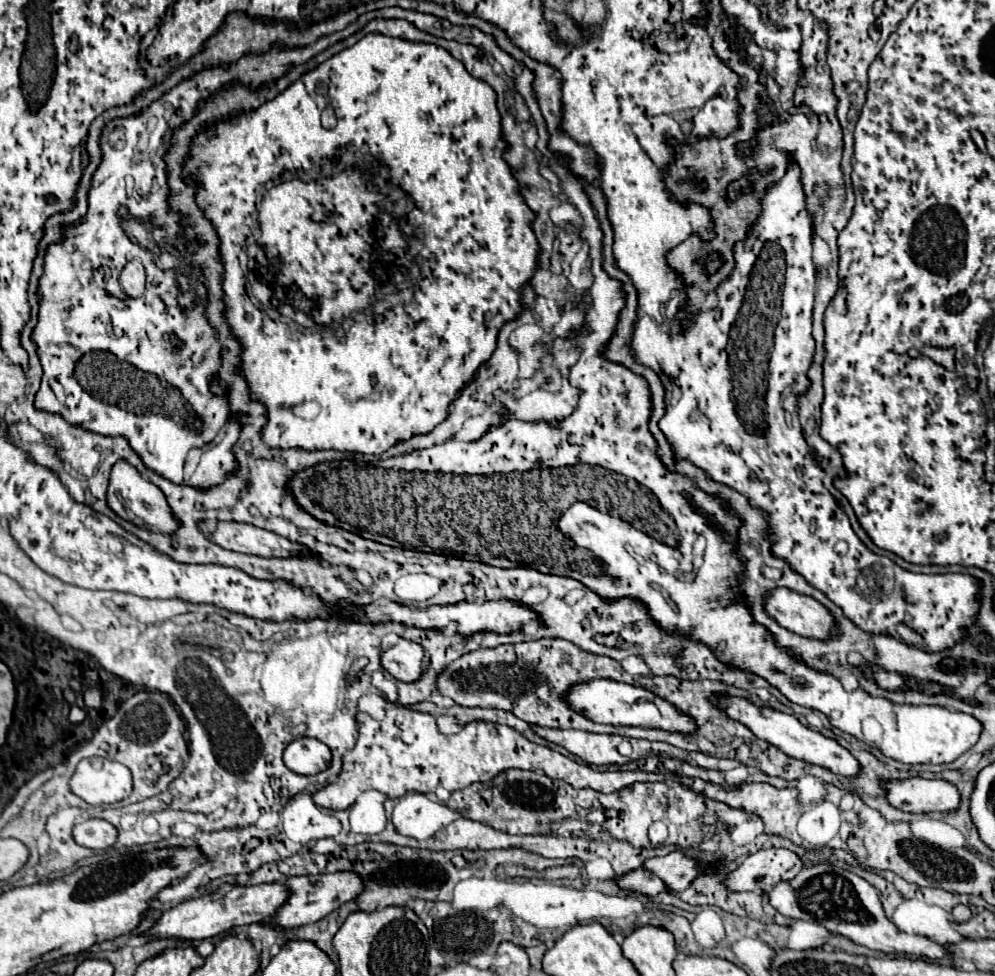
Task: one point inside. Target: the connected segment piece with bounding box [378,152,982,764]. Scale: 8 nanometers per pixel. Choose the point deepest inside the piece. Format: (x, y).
(609, 428)

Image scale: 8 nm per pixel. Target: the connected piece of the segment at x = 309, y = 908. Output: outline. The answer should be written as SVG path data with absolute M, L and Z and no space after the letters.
M352 870L334 872L334 874L320 874L320 876L296 876L296 878L288 878L286 884L290 888L290 898L276 912L276 916L268 920L268 922L274 922L278 930L318 922L324 916L328 916L330 912L334 912L336 908L340 908L342 904L360 896L362 890L364 890L364 878L358 872L352 872Z

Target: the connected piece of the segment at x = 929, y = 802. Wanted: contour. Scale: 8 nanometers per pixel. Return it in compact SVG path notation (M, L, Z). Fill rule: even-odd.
M920 776L906 780L882 780L882 790L890 806L902 812L944 812L960 804L960 794L946 780L926 780Z

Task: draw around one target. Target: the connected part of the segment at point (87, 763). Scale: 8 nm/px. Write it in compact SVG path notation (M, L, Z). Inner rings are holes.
M108 758L80 760L72 778L70 790L88 804L112 804L132 792L132 776L126 766Z

